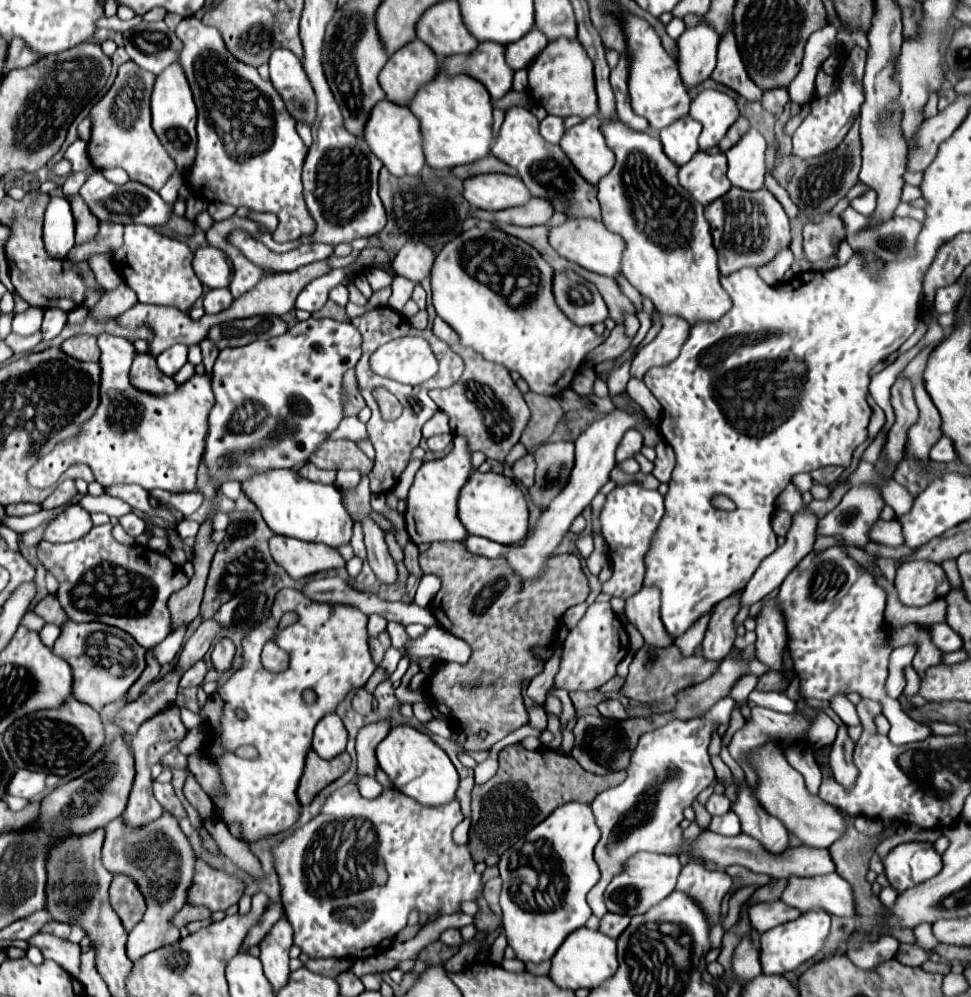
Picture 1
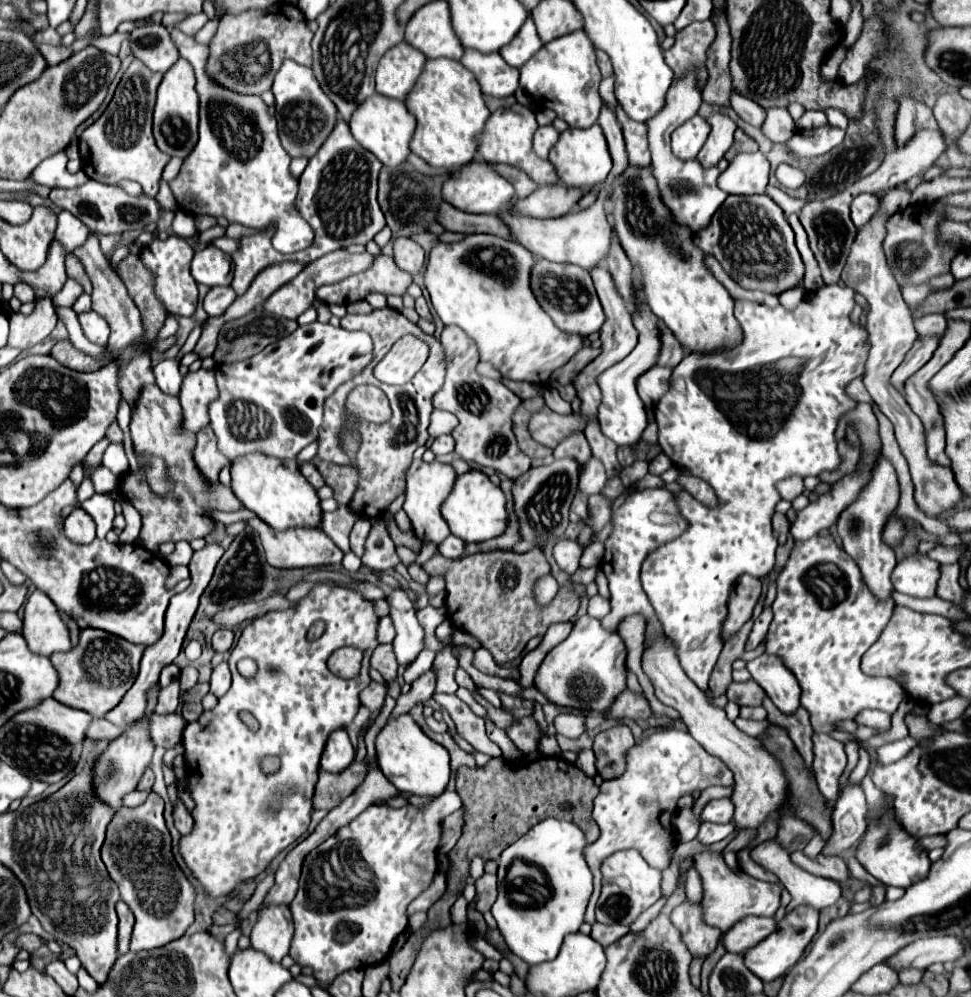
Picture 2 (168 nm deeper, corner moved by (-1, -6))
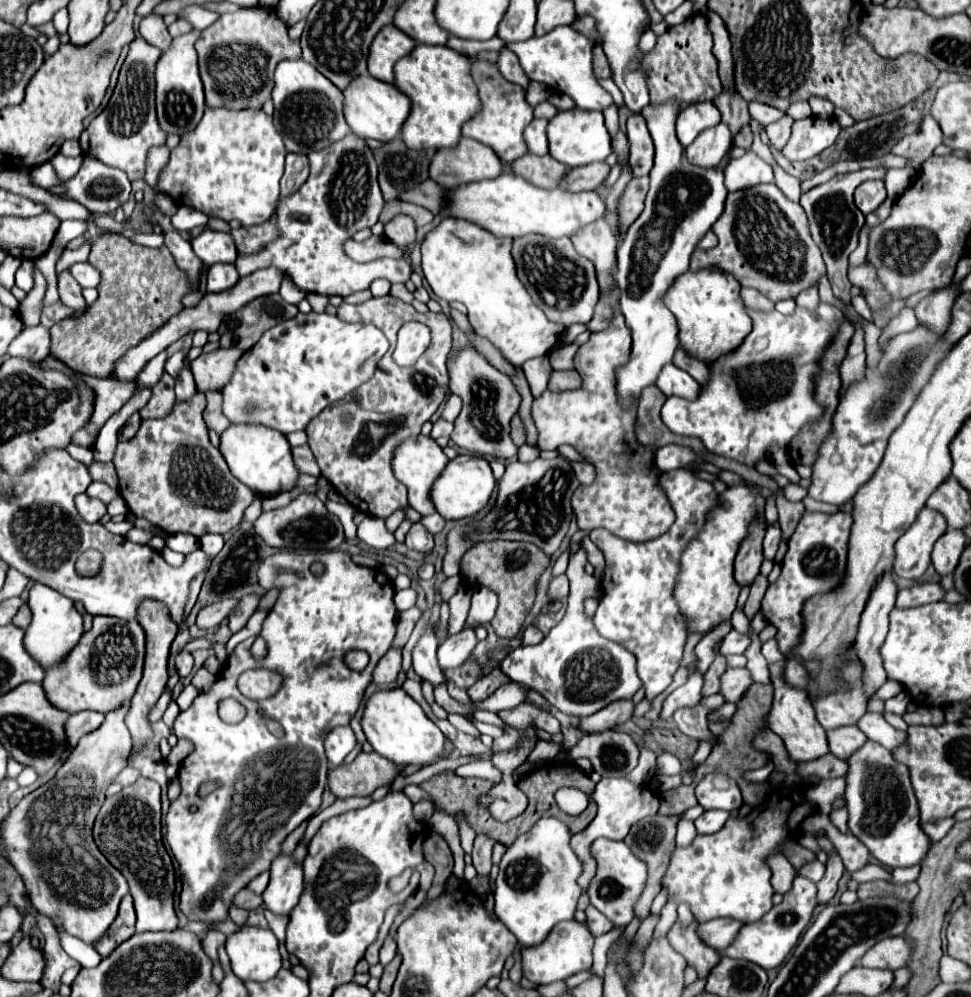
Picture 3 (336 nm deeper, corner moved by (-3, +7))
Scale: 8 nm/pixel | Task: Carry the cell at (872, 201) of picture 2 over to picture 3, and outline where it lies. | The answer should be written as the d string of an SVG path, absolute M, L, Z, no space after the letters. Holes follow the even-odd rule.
M865 181L855 189L855 205L863 215L875 211L885 201L885 185L883 181Z

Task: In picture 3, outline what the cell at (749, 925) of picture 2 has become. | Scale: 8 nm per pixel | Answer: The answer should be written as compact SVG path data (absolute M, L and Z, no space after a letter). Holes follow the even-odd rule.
M711 919L705 925L699 923L697 933L701 933L701 941L707 947L713 947L717 951L723 951L733 943L733 937L743 927L743 923L733 919Z

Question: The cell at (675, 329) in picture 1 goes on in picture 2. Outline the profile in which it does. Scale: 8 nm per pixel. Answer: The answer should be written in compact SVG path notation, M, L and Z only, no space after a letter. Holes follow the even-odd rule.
M655 364L653 368L649 368L649 372L643 372L643 376L639 376L637 390L645 406L655 406L657 400L669 390L669 376L671 368L661 364Z

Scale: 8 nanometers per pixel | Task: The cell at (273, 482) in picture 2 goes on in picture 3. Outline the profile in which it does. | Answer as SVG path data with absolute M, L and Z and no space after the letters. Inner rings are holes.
M231 423L231 427L225 429L225 435L219 437L219 451L225 457L231 473L259 495L269 497L281 491L289 491L299 477L289 441L279 431L273 431L265 425Z

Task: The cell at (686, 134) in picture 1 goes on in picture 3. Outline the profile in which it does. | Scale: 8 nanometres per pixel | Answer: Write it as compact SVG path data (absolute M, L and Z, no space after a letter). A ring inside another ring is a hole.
M711 101L687 105L677 117L677 139L687 147L701 131L715 127L717 123L721 123L721 113Z

